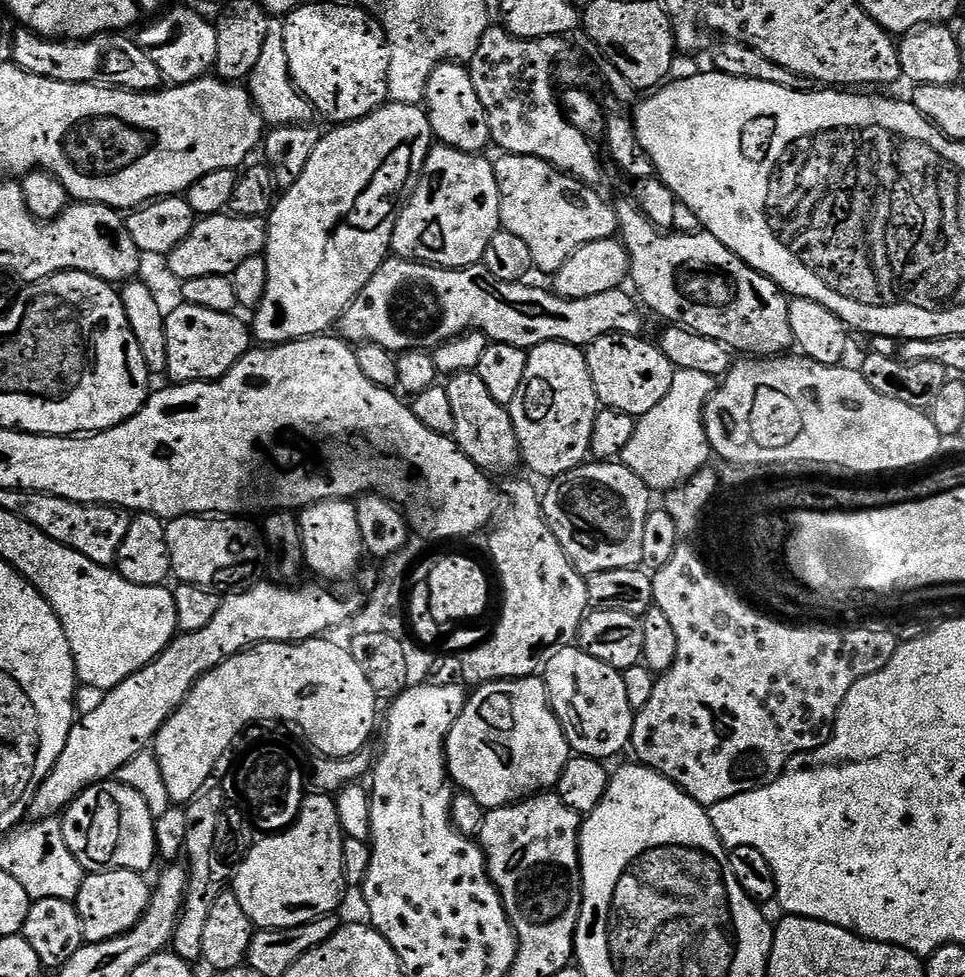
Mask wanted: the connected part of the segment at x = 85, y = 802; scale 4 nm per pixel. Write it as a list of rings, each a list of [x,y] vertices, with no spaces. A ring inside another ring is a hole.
[[[92,784],[68,805],[62,823],[66,846],[70,846],[85,873],[130,870],[144,874],[156,860],[157,821],[142,794],[128,784]]]

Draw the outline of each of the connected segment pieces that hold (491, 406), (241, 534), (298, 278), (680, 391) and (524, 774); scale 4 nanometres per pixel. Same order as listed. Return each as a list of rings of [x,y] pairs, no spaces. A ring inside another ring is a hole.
[[[479,371],[457,372],[447,381],[450,394],[450,406],[454,409],[454,430],[452,436],[465,454],[477,466],[489,474],[495,472],[512,472],[521,467],[520,443],[512,425],[507,407],[498,402],[486,390],[486,382],[482,382]]]
[[[179,516],[167,521],[166,546],[170,550],[172,576],[182,584],[212,588],[215,580],[231,568],[245,564],[252,568],[266,556],[266,540],[261,529],[247,524],[244,518],[209,518],[208,516]]]
[[[385,103],[384,107],[372,112],[369,116],[363,116],[361,120],[356,120],[353,124],[342,124],[333,127],[332,132],[324,132],[320,137],[318,146],[314,154],[310,154],[310,162],[306,162],[306,170],[302,170],[302,178],[290,186],[290,190],[283,193],[273,203],[271,212],[266,217],[268,225],[268,247],[266,249],[266,259],[268,262],[268,281],[266,282],[266,294],[262,302],[254,310],[256,316],[250,320],[250,332],[255,343],[260,346],[271,346],[274,344],[288,344],[291,340],[305,340],[308,336],[318,336],[329,331],[328,328],[337,323],[344,315],[345,310],[354,302],[356,295],[374,278],[374,274],[389,259],[392,252],[392,235],[396,225],[397,213],[408,203],[414,194],[414,190],[420,181],[422,166],[426,162],[428,152],[434,147],[434,137],[432,127],[428,121],[428,113],[423,107],[414,104],[394,104]]]
[[[677,368],[674,374],[674,382],[670,382],[670,394],[654,406],[646,415],[636,421],[634,438],[626,442],[626,450],[622,450],[618,457],[619,463],[626,467],[639,478],[653,493],[664,494],[669,489],[676,488],[691,480],[697,472],[709,463],[708,456],[713,455],[712,447],[708,444],[708,435],[704,429],[704,407],[718,387],[717,377],[710,374],[702,374],[698,370],[686,370]]]
[[[539,675],[523,676],[520,680],[495,680],[493,684],[482,684],[475,689],[476,692],[467,697],[462,714],[454,722],[454,726],[448,735],[448,743],[444,745],[444,754],[448,757],[448,775],[455,787],[461,793],[472,795],[486,810],[504,808],[507,804],[517,803],[525,798],[531,798],[545,790],[552,790],[559,785],[560,775],[570,759],[568,739],[558,722],[558,718],[552,709],[552,703],[548,701],[548,687]]]

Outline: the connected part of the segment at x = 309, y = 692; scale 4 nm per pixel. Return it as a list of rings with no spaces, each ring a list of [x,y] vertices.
[[[328,639],[256,644],[223,660],[221,664],[214,666],[214,670],[198,678],[182,706],[178,706],[171,718],[160,727],[154,741],[154,755],[161,768],[162,782],[165,783],[166,794],[173,805],[187,806],[205,791],[207,784],[204,783],[211,778],[216,763],[224,755],[227,757],[241,733],[256,726],[251,724],[256,724],[259,720],[285,720],[286,723],[301,728],[321,756],[350,757],[365,751],[364,743],[371,738],[372,731],[375,728],[377,731],[378,728],[378,701],[366,679],[366,673],[358,667],[358,662],[354,662],[349,649],[344,644],[335,644]]]

